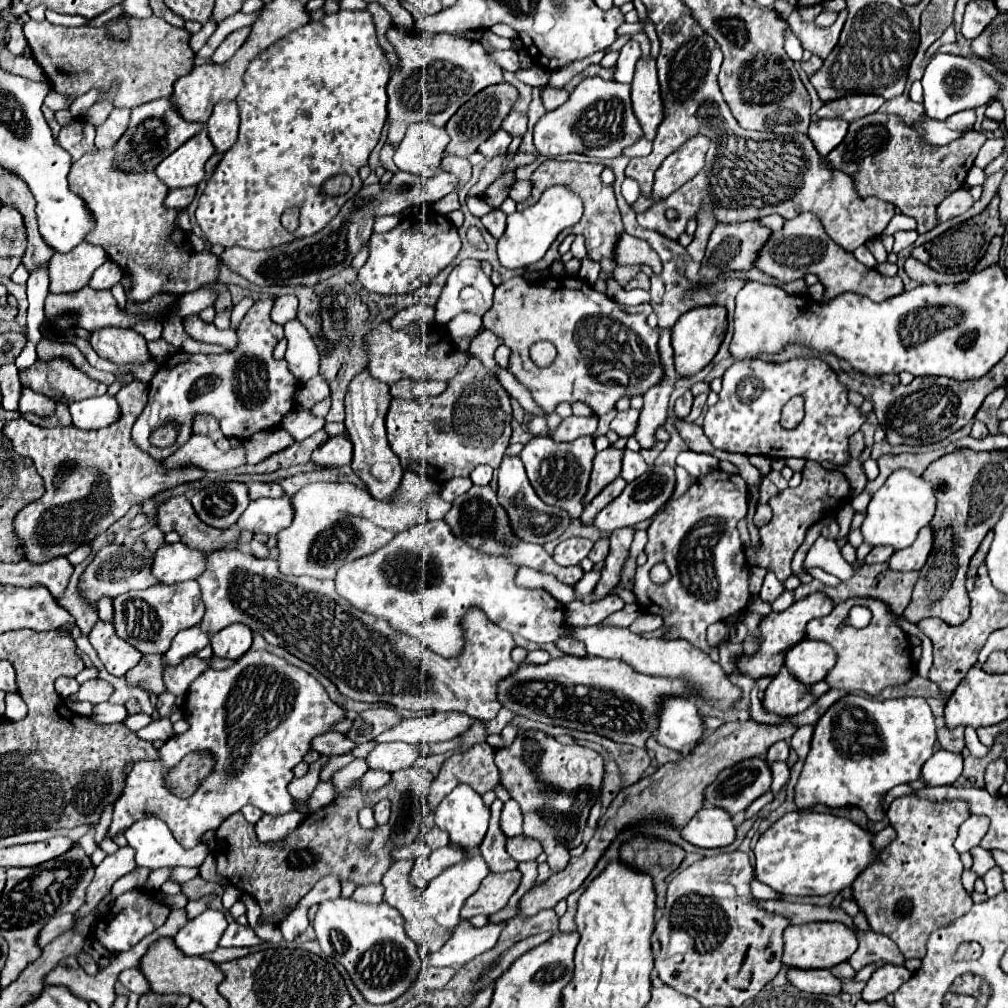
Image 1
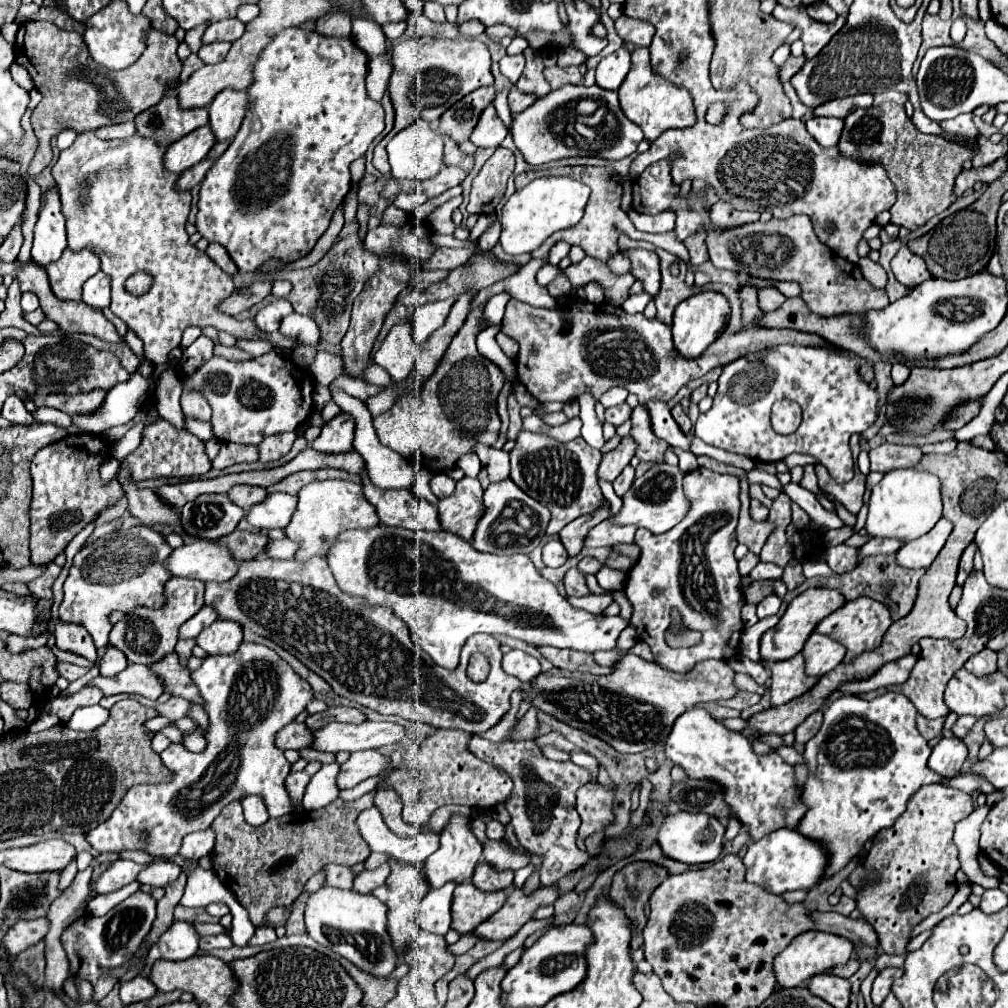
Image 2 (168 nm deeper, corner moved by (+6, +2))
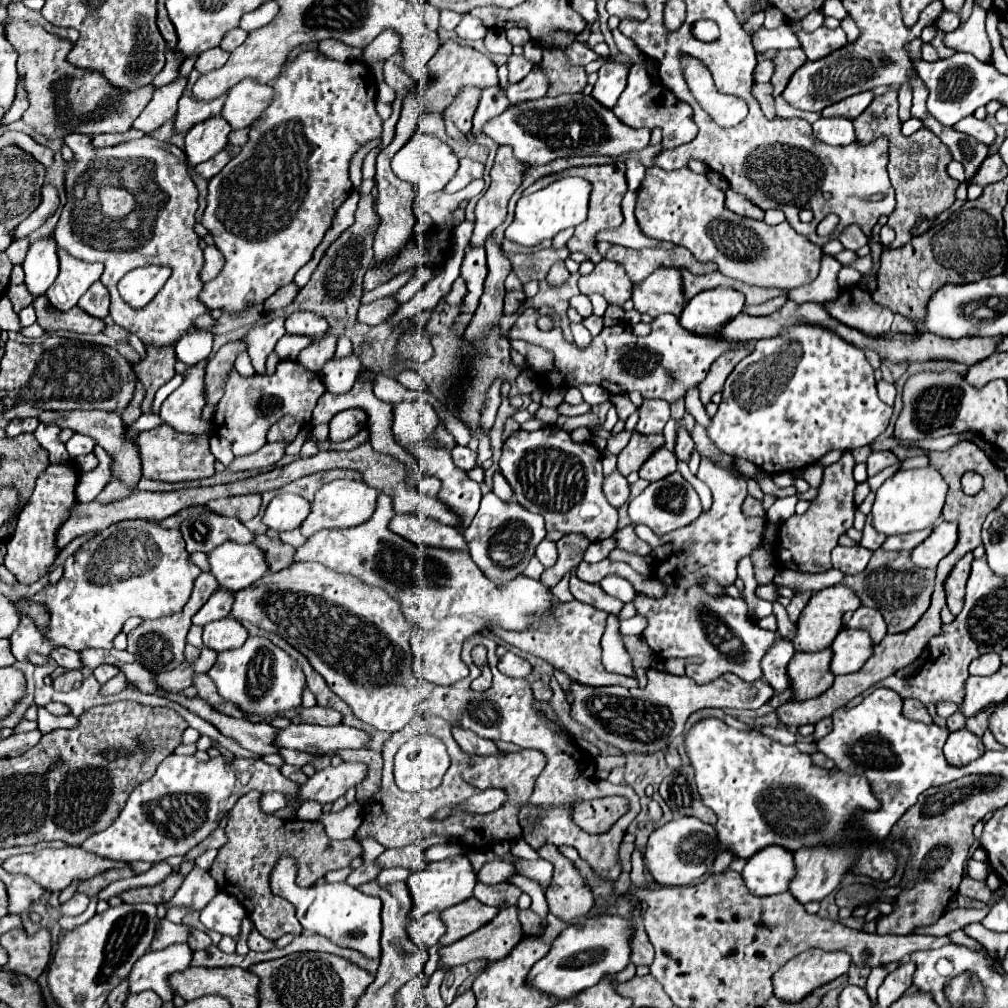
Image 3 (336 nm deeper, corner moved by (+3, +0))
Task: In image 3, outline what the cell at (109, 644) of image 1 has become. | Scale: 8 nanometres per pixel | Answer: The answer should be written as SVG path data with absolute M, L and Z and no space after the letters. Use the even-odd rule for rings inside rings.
M100 665L94 669L94 677L100 685L104 685L106 681L110 681L114 675L118 675L118 669L116 667L110 667L110 665Z

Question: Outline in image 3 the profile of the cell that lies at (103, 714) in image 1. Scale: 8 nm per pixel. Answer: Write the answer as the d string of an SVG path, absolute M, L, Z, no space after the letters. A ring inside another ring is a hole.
M38 707L38 729L40 733L52 733L56 729L70 729L78 723L76 717L56 717L48 713L45 707Z

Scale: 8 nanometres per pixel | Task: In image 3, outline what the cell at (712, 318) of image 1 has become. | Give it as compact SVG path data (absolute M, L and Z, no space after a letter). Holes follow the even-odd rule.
M714 287L692 297L682 315L680 323L690 333L696 335L712 335L722 323L734 319L744 307L744 295L730 287Z

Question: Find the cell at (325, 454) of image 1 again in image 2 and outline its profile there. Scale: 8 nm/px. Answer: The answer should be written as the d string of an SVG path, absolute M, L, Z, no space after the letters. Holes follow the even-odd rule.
M339 413L323 425L321 435L311 443L311 447L321 453L349 453L353 449L353 431L355 419L351 415Z

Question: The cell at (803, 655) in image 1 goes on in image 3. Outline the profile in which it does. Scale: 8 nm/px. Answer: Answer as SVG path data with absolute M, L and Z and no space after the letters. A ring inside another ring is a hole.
M842 629L838 637L832 643L834 659L832 659L832 671L834 675L854 673L864 667L864 663L872 657L872 637L870 633L862 629Z

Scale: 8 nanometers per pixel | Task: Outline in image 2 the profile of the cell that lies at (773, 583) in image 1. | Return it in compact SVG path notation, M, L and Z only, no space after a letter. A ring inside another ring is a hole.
M771 593L757 605L757 615L759 615L759 619L763 619L767 615L775 615L779 611L779 607L781 607L781 599L775 593Z

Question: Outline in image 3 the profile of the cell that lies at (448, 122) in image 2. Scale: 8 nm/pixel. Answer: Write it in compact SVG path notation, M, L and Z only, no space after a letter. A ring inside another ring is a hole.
M464 87L458 93L458 99L454 99L444 111L446 117L450 117L464 135L468 135L472 129L472 117L478 105L478 93L480 93L478 87Z

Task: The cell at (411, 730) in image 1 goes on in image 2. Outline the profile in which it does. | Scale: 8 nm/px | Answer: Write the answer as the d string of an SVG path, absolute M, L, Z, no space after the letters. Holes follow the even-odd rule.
M365 721L361 725L349 723L329 723L321 731L313 731L313 747L319 751L361 751L361 749L377 749L391 743L397 743L407 737L407 731L389 721L373 723Z

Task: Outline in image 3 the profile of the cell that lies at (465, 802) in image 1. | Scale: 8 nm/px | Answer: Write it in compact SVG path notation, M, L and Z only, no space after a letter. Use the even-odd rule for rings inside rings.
M456 855L446 861L430 863L426 869L412 873L408 879L408 889L410 889L412 901L414 901L412 919L422 919L428 913L444 911L448 907L454 907L454 905L470 899L474 885L476 885L476 873L464 855Z

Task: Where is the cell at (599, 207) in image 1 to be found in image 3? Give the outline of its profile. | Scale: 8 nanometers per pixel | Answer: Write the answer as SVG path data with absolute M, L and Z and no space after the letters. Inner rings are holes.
M618 159L616 163L610 163L610 165L590 165L590 167L570 167L570 169L564 169L556 175L548 175L548 177L542 177L538 179L536 183L532 183L524 193L532 193L532 191L538 191L538 189L544 189L546 185L550 185L552 181L556 179L562 179L562 177L568 177L568 175L574 175L574 177L582 177L586 179L590 185L592 185L592 191L590 191L590 205L588 205L588 219L584 223L580 223L574 231L574 237L568 241L568 249L570 251L582 251L590 257L590 261L596 265L602 257L596 253L596 233L602 231L602 229L614 229L622 223L622 209L620 209L620 201L628 189L626 185L626 163L622 159Z

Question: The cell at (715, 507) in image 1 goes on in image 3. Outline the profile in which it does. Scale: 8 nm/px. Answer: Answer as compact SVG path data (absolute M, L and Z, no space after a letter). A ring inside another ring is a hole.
M706 457L700 459L698 479L702 479L712 489L714 503L712 503L710 511L702 513L690 527L684 527L682 531L676 531L674 535L670 533L670 535L656 537L648 527L634 525L636 535L640 539L648 541L652 547L674 541L674 555L668 561L664 561L664 563L670 563L668 567L676 565L674 573L670 575L670 581L666 581L668 583L668 593L662 599L650 599L650 597L644 597L644 595L636 595L636 599L634 599L638 613L648 619L648 627L642 633L642 637L646 639L646 643L650 645L650 649L662 661L672 659L672 657L676 657L676 659L688 659L686 661L686 675L690 679L694 679L696 683L714 681L714 679L718 679L724 673L734 673L742 681L752 683L752 681L762 679L760 661L766 655L766 651L772 647L772 643L776 641L776 633L762 631L752 621L748 621L748 617L746 617L746 609L748 607L746 607L746 603L742 599L732 599L732 597L724 597L724 595L722 597L710 597L700 587L700 581L706 579L706 577L712 577L720 585L732 585L736 581L736 565L738 565L738 561L742 557L750 555L762 543L762 531L764 531L764 523L766 521L762 517L746 517L746 515L742 515L740 507L742 507L742 503L744 503L744 499L748 495L746 493L746 479L732 475L732 471L728 471L728 469L712 463Z

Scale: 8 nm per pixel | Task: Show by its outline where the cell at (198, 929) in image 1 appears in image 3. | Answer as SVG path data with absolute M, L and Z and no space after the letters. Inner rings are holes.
M176 943L162 951L144 953L132 967L128 975L128 995L154 989L162 1001L174 999L174 989L168 983L168 977L184 971L192 961L192 951L186 943Z

